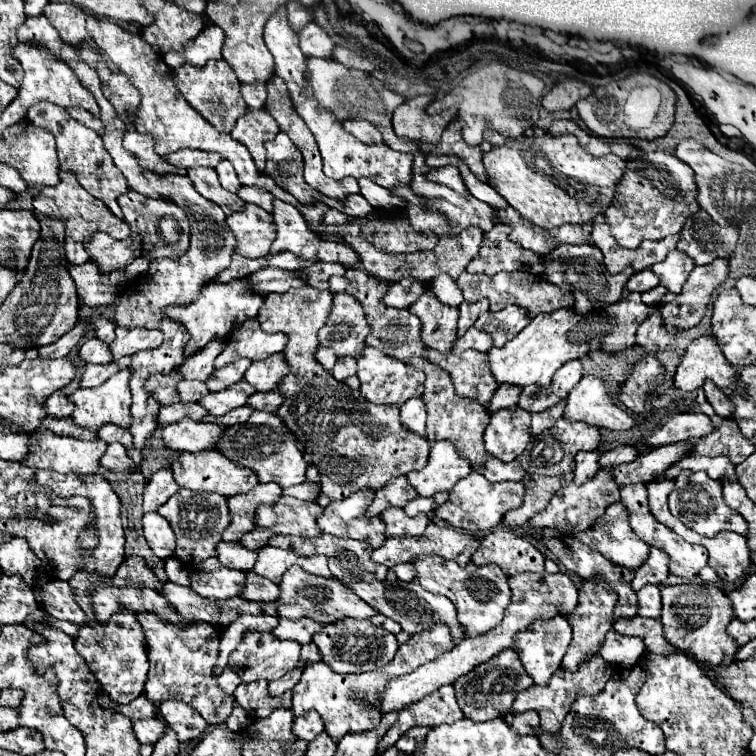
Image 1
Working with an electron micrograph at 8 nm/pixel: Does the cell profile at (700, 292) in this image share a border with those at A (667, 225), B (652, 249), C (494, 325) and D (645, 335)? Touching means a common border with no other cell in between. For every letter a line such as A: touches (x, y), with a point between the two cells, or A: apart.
A: apart
B: apart
C: apart
D: touches (662, 322)

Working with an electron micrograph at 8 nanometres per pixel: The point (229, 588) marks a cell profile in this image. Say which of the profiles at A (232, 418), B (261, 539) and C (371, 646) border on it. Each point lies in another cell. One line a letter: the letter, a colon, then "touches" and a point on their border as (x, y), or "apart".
A: apart
B: apart
C: apart

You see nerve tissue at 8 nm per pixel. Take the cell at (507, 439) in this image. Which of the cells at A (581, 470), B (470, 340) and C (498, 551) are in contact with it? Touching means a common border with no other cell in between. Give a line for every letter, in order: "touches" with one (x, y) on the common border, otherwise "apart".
A: apart
B: apart
C: apart

